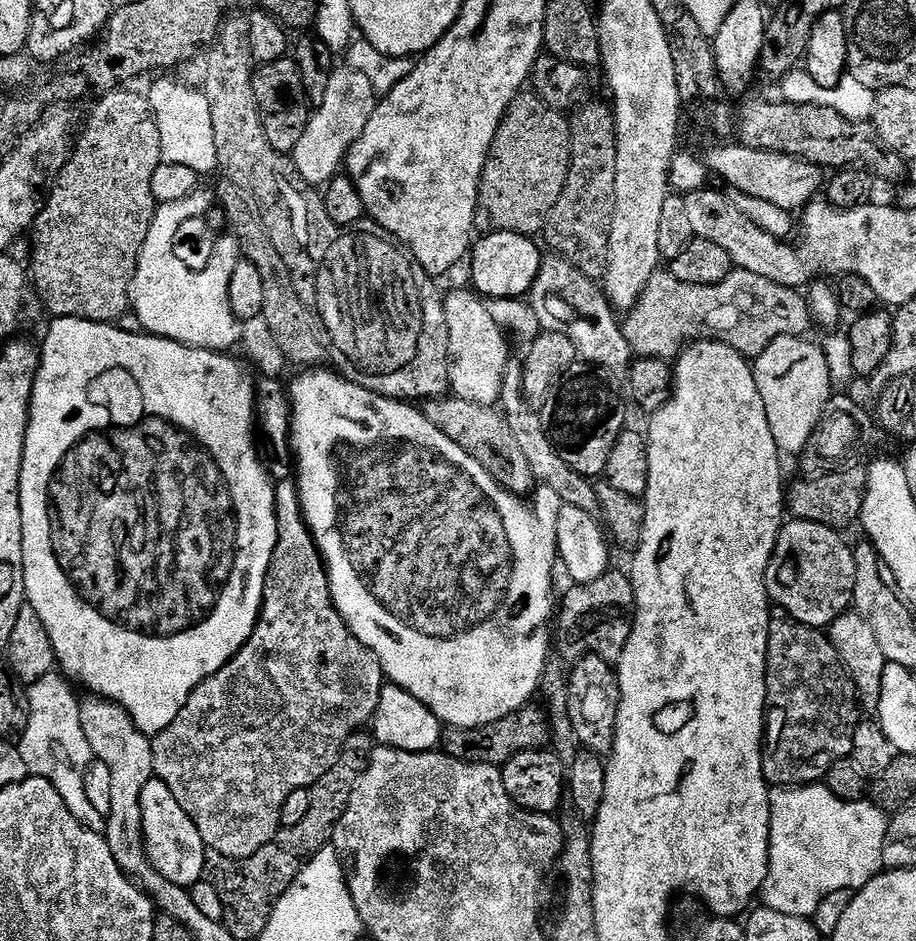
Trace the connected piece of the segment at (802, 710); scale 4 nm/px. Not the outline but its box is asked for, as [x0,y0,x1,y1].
[762,614,862,788]

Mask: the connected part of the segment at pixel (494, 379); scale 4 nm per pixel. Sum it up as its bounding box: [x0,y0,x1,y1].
[444,292,510,406]

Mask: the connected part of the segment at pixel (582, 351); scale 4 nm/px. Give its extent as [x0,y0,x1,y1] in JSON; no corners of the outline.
[530,255,634,373]

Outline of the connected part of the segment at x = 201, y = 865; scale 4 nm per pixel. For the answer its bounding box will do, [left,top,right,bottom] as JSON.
[142,778,206,889]

